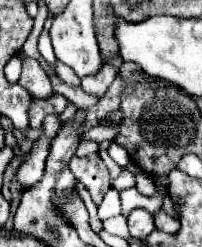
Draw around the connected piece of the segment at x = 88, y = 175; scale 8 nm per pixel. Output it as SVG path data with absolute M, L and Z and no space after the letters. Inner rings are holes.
M92 153L85 157L73 156L69 168L75 178L85 185L93 203L101 205L103 195L111 187L111 181L109 181L109 169L101 161L99 154Z

